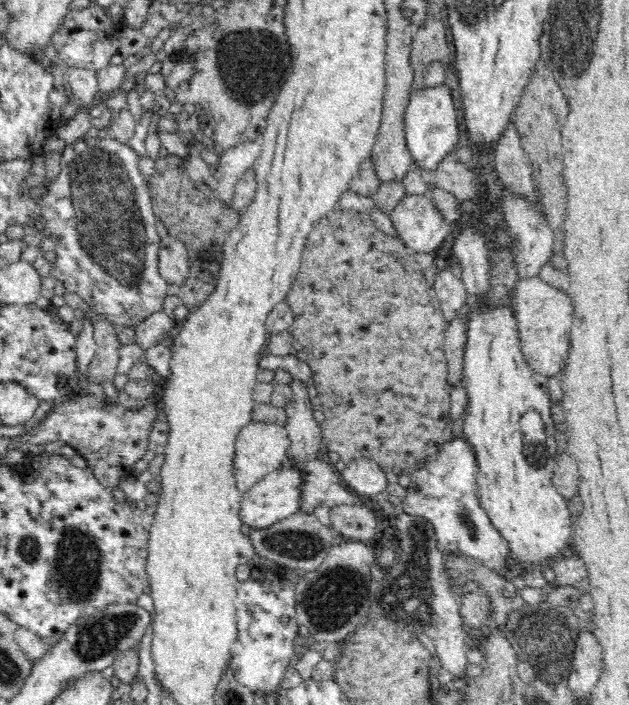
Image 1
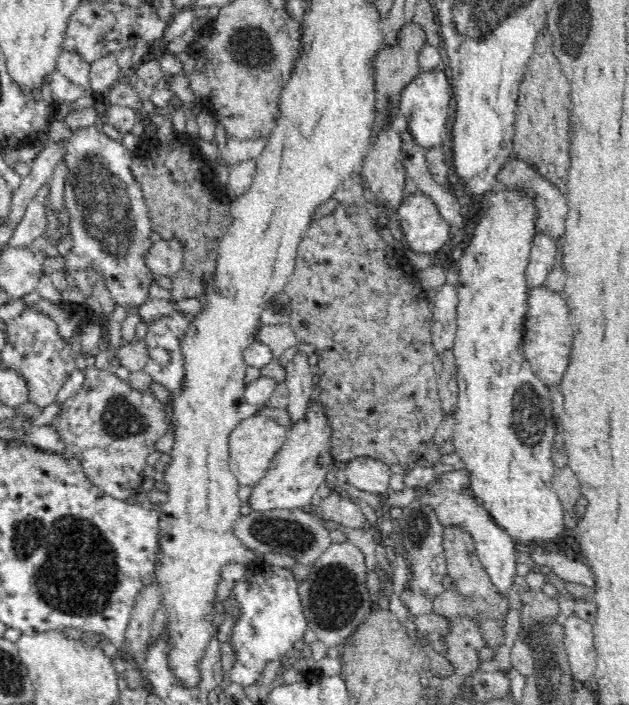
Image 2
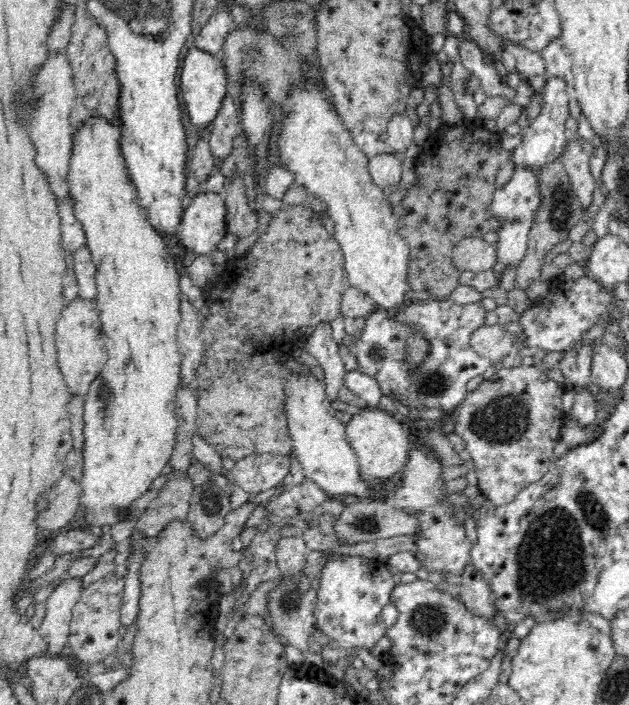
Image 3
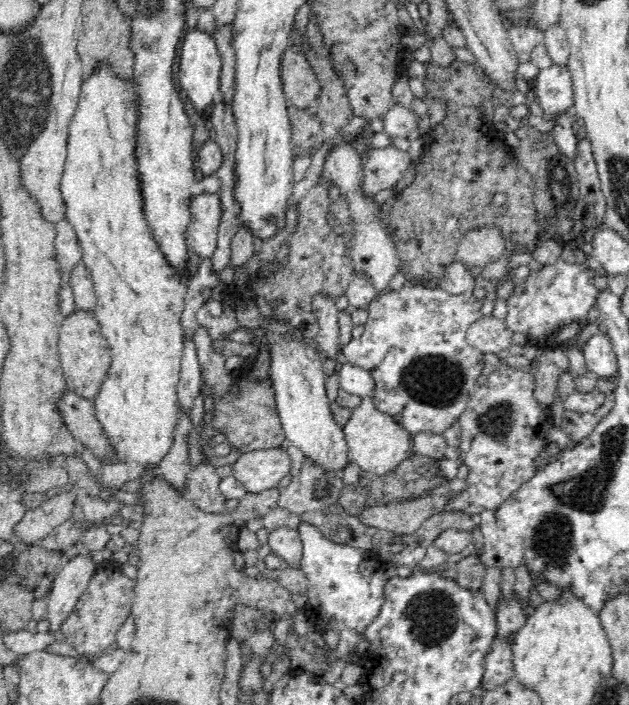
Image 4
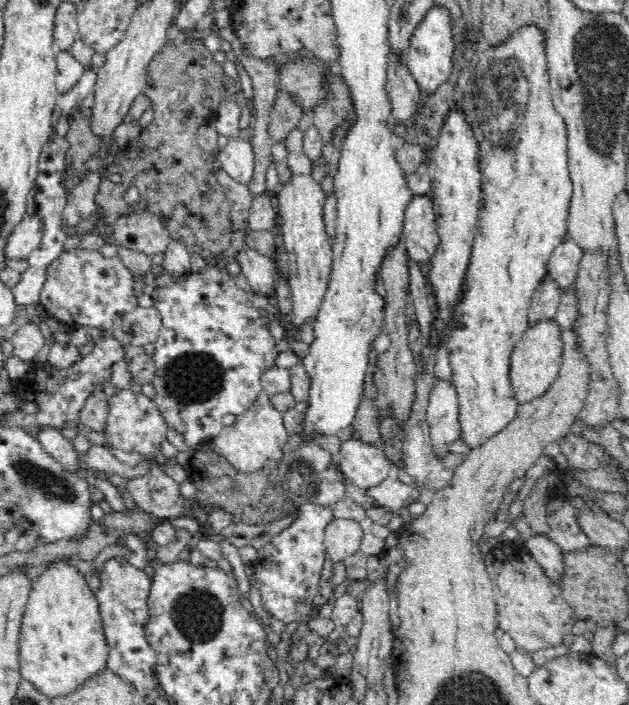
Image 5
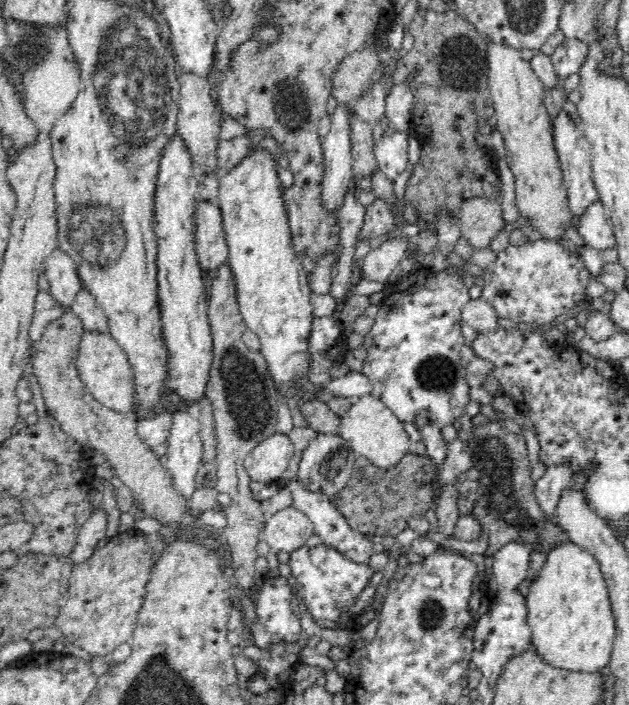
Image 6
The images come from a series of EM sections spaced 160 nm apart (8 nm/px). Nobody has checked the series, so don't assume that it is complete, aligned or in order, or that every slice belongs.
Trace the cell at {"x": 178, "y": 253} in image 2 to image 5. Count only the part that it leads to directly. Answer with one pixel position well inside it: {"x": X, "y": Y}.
{"x": 141, "y": 232}

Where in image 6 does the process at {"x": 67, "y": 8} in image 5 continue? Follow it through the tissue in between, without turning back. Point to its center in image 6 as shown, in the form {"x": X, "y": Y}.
{"x": 577, "y": 19}

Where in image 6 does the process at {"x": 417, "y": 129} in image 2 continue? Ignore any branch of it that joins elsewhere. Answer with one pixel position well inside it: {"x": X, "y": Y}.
{"x": 194, "y": 33}

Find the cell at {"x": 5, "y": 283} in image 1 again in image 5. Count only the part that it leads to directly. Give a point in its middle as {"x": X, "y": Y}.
{"x": 23, "y": 241}

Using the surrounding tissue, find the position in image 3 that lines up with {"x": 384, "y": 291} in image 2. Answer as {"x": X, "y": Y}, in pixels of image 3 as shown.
{"x": 244, "y": 291}

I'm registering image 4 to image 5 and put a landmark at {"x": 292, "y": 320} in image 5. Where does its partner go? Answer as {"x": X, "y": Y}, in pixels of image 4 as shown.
{"x": 336, "y": 320}

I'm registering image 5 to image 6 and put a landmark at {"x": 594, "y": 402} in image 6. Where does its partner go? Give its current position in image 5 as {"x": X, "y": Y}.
{"x": 34, "y": 402}

